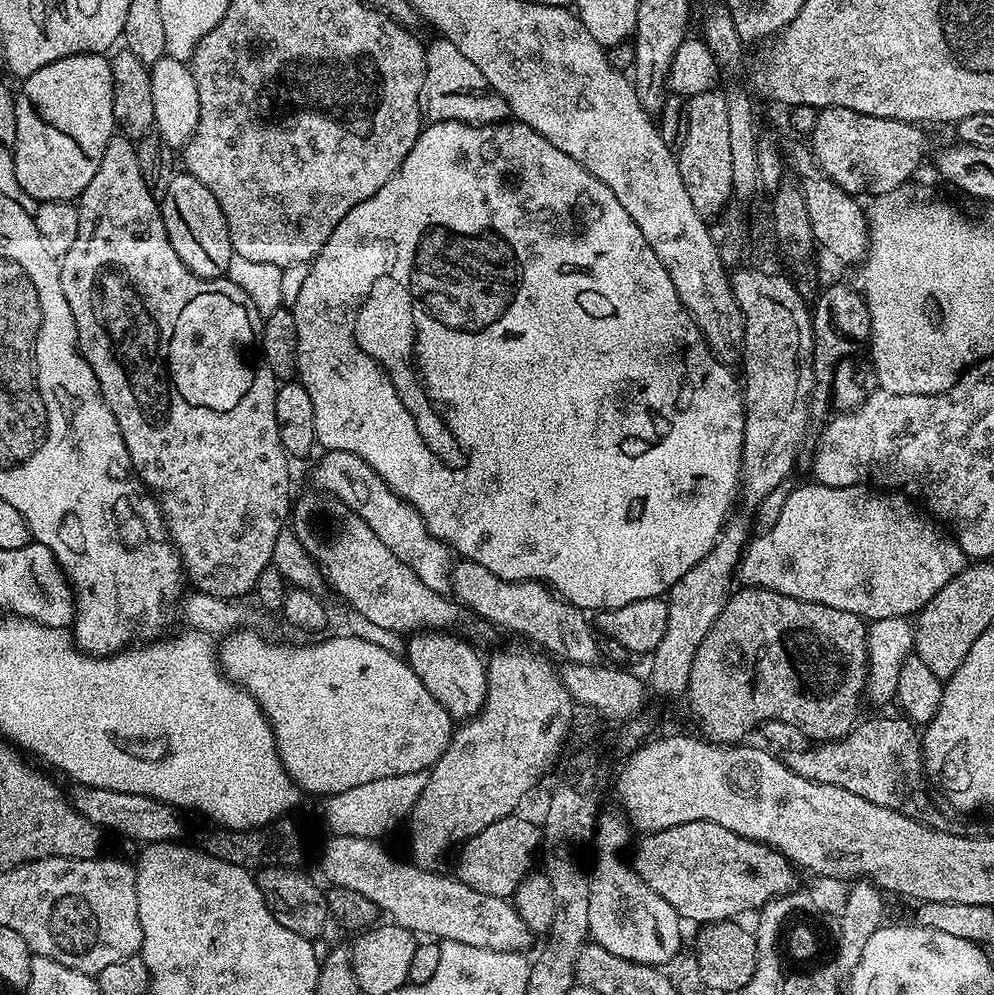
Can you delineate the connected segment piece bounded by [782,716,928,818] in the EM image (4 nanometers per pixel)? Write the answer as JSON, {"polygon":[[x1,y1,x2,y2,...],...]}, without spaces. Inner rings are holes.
{"polygon":[[876,716,873,720,861,719,856,727,852,729,848,735,843,736,840,740,830,740,827,742,817,743,815,746,809,746,804,752,786,752,783,753,782,759,787,764,789,770,794,774,798,774,802,778,812,780,816,784,825,784,826,786,838,786,850,790,850,794,858,794,858,798,866,798,866,802,874,802,878,806,886,806,893,808,895,812,900,812,903,816,911,816,913,818,924,818,928,812,928,796,924,793,926,789,926,777,924,774,924,754,922,751,922,740,918,735,917,729,914,727,912,720,908,718,901,718,899,720,896,716]]}

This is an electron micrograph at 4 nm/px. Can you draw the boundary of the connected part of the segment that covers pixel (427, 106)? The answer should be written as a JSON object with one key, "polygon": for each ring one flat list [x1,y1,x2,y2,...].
{"polygon":[[437,39,437,44,429,43,428,73,424,75,422,108,429,121,460,120,463,124,495,124,509,119,508,103,501,96,493,94,482,78,482,70,470,62,449,40]]}

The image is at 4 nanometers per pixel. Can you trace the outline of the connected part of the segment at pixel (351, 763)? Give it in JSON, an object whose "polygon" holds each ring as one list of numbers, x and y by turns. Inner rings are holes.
{"polygon":[[235,630,223,637,218,648,220,667,224,669,228,679,245,688,259,702,265,718,272,724,272,733,276,736,276,749,280,752,280,760,284,763,284,768,291,774,296,787,305,793,313,792,316,796,327,798,342,794,346,790,354,790,358,786,362,786,366,782,374,782,378,778,414,774,431,769,440,761,444,751,452,743,454,735,452,717,434,698,434,694,430,694,430,690,426,690,426,686,422,686,418,674,414,674,411,666,397,653,387,652,382,646,374,646,374,642,366,642,351,634,332,636,329,640,322,641,321,644,300,644,297,648,291,648,288,644,275,644,272,640,263,640,256,632,242,631]]}

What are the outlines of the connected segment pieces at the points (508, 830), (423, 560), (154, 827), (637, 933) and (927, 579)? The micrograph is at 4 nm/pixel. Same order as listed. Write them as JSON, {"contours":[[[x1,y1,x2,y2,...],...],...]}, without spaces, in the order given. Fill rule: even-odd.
{"contours":[[[513,814,486,826,478,834,459,845,460,857,456,860,456,879,481,891,482,894,511,898,517,886,533,871,538,860,538,849,542,844,542,832,520,814]],[[331,450,323,453,320,465,316,468,317,489,323,490,327,495,335,498,347,511,356,512,365,522,382,538,382,546,390,550,426,586,430,586,435,592,447,593,454,571,454,556,444,541,428,530,426,522,405,500,402,500,381,476,377,476,374,469,358,454,349,452,333,452]],[[75,785,70,794,72,804,84,816,101,828,124,830,125,834,144,844,163,844,181,839,184,824,179,820,178,810,172,804,150,798,146,794,126,794,125,792,106,790,104,787]],[[601,811,598,817,598,827,594,837,594,883,590,894,590,922,588,930,591,939,600,944,618,958,628,959,632,963,668,966,672,959,680,952,680,915,670,906,670,902,663,900,638,875,635,867,624,865,620,851,628,844,630,824,623,811]],[[809,482,785,498,772,524,772,533,757,540,755,537,744,549,738,576,744,579,745,585,773,588,799,600,814,600,818,604,858,614,868,622,895,616,911,617,919,613,930,598,950,582,950,578,966,567,966,557,960,545,947,531,939,532,935,523,937,521,931,515,925,514,909,497,899,492,873,490,868,486,825,488],[820,536,829,540,828,560,820,560]]]}

